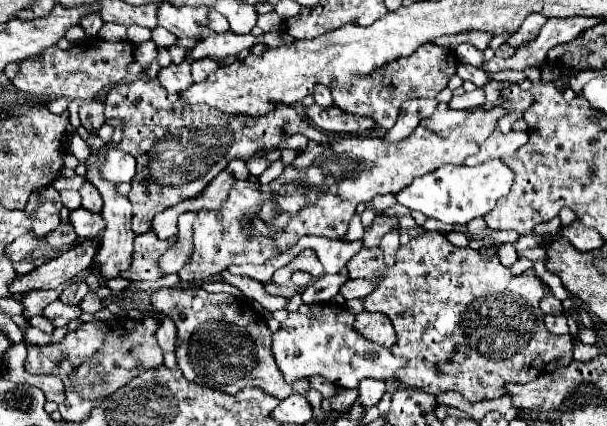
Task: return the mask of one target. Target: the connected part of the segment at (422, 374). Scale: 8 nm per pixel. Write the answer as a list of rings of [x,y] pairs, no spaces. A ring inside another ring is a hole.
[[[438,232],[422,234],[422,236],[418,236],[418,238],[412,238],[406,246],[400,246],[396,264],[394,264],[392,268],[384,266],[384,262],[382,262],[382,250],[380,250],[380,248],[362,248],[356,256],[352,256],[352,258],[348,260],[346,266],[348,266],[348,274],[350,274],[352,278],[374,278],[374,276],[380,274],[380,272],[384,274],[380,286],[378,286],[372,294],[368,294],[368,296],[364,298],[364,302],[366,302],[366,310],[368,310],[368,312],[386,314],[386,316],[390,318],[394,330],[396,330],[398,340],[396,340],[396,344],[392,346],[392,352],[408,358],[406,368],[402,368],[402,372],[398,372],[398,382],[404,384],[404,386],[418,388],[418,390],[424,390],[424,392],[428,392],[428,394],[438,394],[438,392],[454,390],[454,392],[460,392],[460,394],[462,394],[466,400],[470,400],[470,402],[480,402],[480,400],[492,400],[492,398],[498,398],[498,396],[508,394],[508,392],[506,392],[506,382],[526,384],[526,382],[538,378],[540,374],[546,374],[546,372],[548,372],[548,364],[554,362],[554,360],[558,362],[560,368],[572,362],[572,342],[552,342],[552,334],[546,330],[542,316],[536,316],[536,308],[540,306],[540,300],[544,298],[544,282],[536,276],[536,272],[534,272],[532,268],[526,270],[526,272],[520,274],[520,276],[512,276],[512,274],[510,274],[510,268],[502,266],[500,260],[498,260],[498,256],[486,258],[484,254],[480,254],[478,250],[472,250],[472,248],[468,248],[468,246],[466,246],[466,248],[454,248],[454,246],[452,246],[442,234],[438,234]],[[498,358],[504,358],[504,364],[500,364],[500,368],[496,368],[496,370],[500,370],[500,372],[494,372],[494,362],[496,362],[496,366],[498,366]]]

